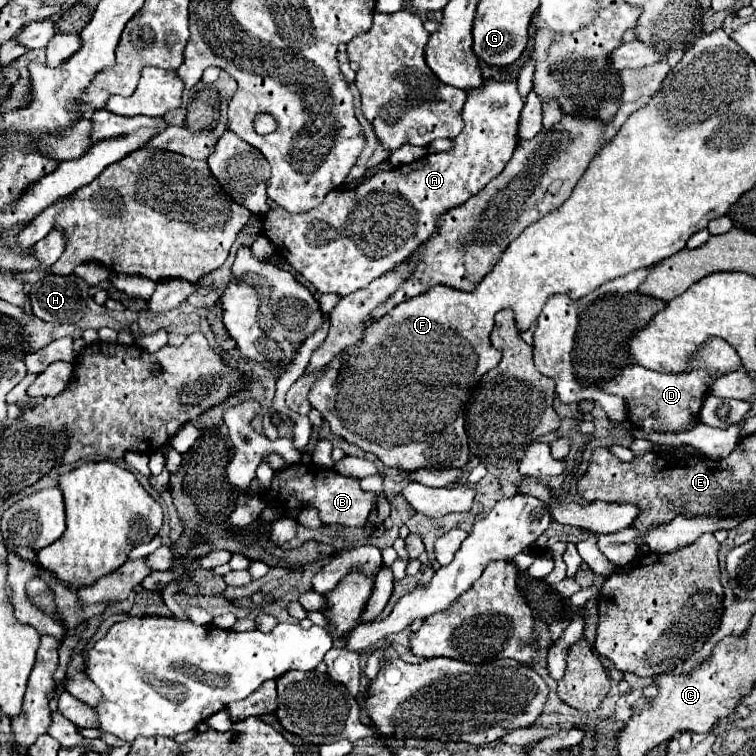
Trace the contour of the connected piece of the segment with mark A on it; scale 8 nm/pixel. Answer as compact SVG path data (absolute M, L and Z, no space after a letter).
M488 79L480 87L470 89L462 111L464 129L454 139L454 149L426 155L394 171L378 171L376 175L366 177L358 185L358 189L354 187L348 191L330 191L320 207L306 213L292 215L286 213L286 209L282 207L270 209L262 217L264 235L272 241L278 253L282 253L290 267L308 283L312 283L318 293L336 293L344 297L370 285L370 281L390 271L400 261L406 261L420 247L420 243L424 243L430 233L434 233L436 219L438 215L442 215L442 211L466 203L472 195L486 187L488 181L492 181L510 161L518 145L518 119L524 107L524 101L518 97L516 87L518 85L514 81L498 83L494 79Z

